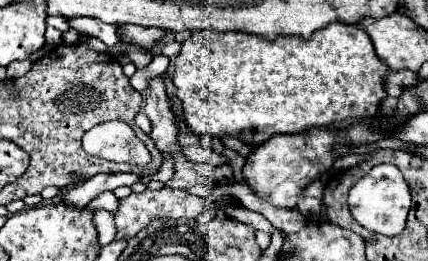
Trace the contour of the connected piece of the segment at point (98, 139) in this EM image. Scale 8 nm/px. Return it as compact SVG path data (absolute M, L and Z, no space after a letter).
M103 122L93 126L83 136L83 150L111 162L127 162L137 166L147 166L151 162L149 150L125 122Z

